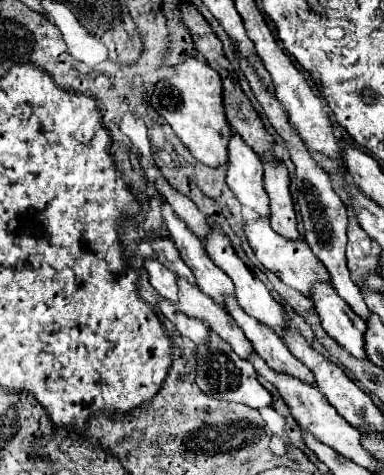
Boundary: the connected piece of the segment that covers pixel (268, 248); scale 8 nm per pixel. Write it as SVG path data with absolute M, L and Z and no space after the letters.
M258 217L254 221L244 221L244 233L246 233L246 239L248 239L254 255L258 257L258 261L268 271L272 271L284 285L298 289L300 293L304 293L308 297L310 285L314 281L330 281L328 271L324 269L324 265L320 265L320 261L316 259L316 255L312 253L312 249L308 247L308 243L302 237L298 241L288 241L286 237L280 237L270 227L270 221L266 217Z

